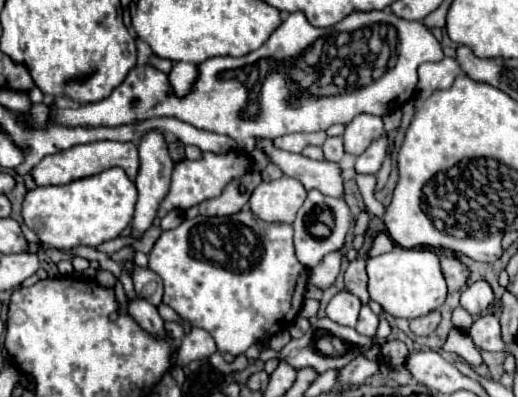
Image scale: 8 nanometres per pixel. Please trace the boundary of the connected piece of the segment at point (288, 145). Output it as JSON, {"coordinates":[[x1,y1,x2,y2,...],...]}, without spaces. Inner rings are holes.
{"coordinates":[[316,132,316,134,286,134,274,140,274,144,282,150,288,152,302,152,306,146,322,146,322,142,326,140,326,132]]}

